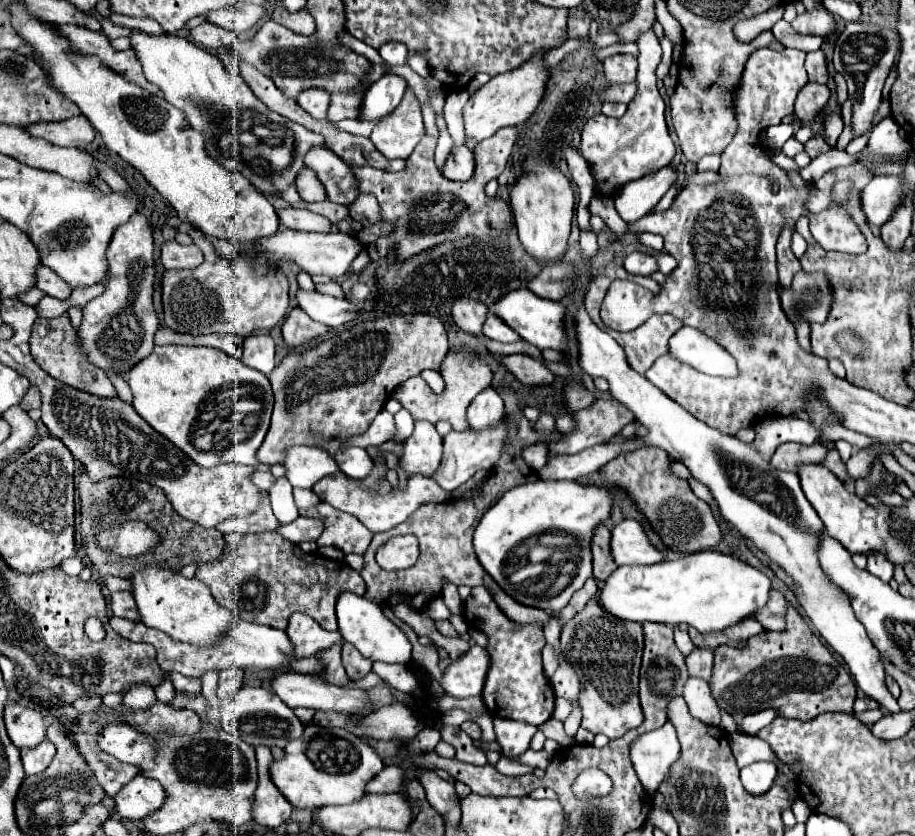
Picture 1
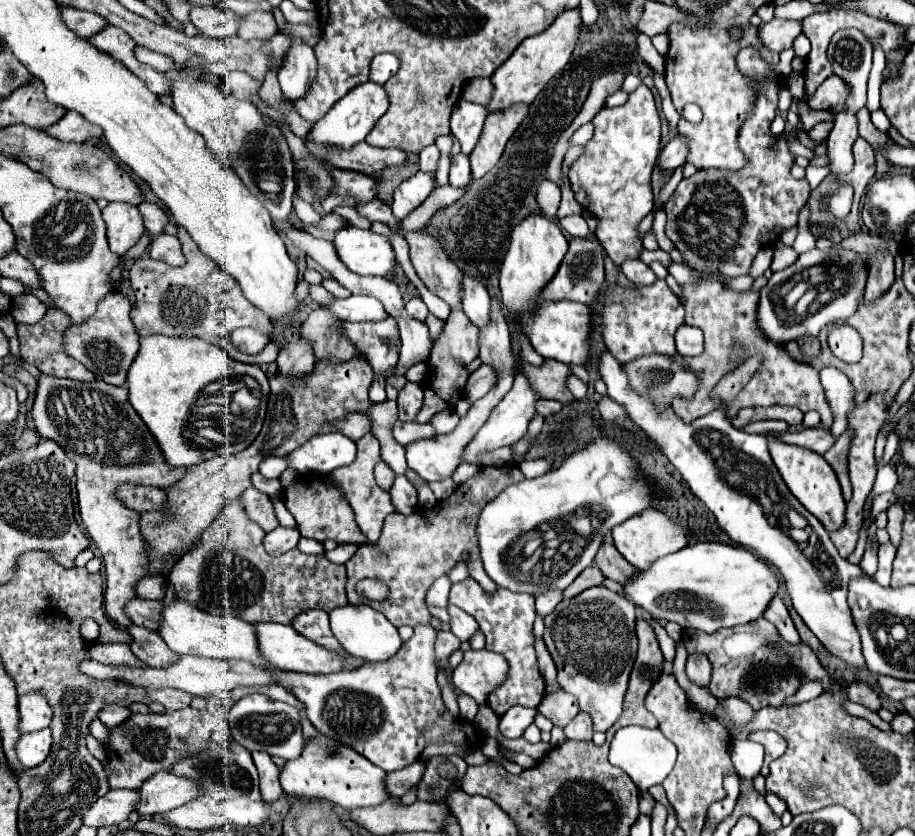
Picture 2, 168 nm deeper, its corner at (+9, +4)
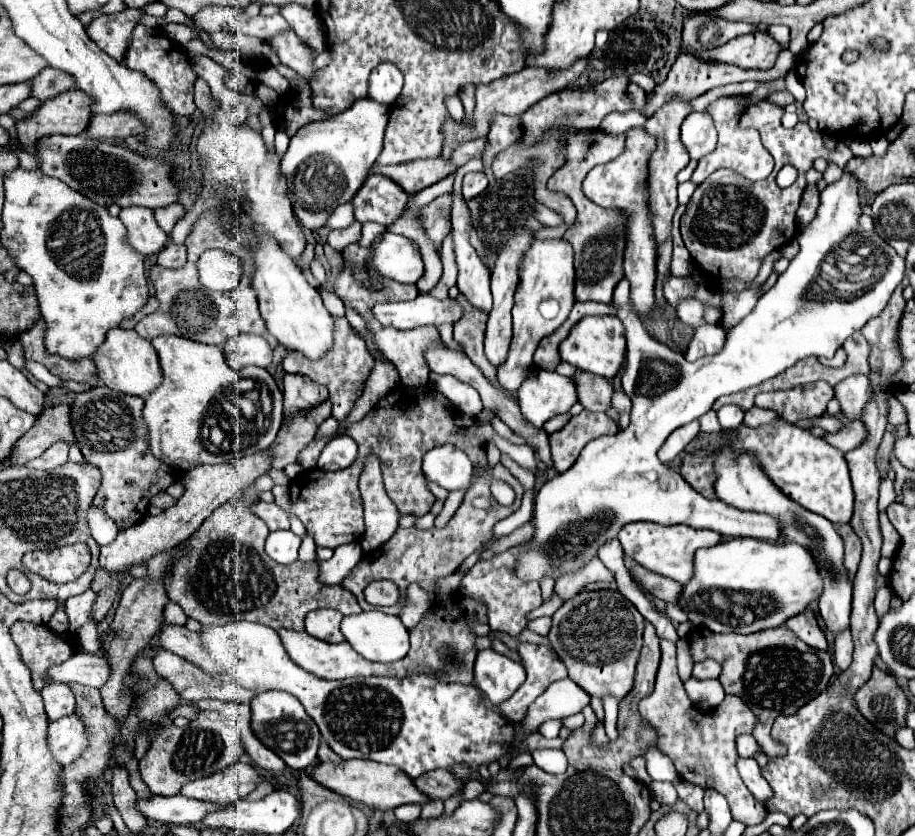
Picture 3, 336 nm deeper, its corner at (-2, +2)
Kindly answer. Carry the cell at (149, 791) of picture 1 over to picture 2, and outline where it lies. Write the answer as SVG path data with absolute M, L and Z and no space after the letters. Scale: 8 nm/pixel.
M156 772L146 780L146 784L142 784L142 788L138 788L138 792L140 802L136 812L140 816L154 816L196 798L200 788L188 778L180 778L170 772Z

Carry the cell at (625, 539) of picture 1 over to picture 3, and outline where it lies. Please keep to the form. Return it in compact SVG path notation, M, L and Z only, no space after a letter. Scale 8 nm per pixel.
M631 522L629 526L623 526L617 534L621 548L625 556L639 562L643 568L657 572L661 576L669 576L677 580L679 584L689 582L693 578L693 554L699 548L709 548L713 544L719 544L723 540L721 534L705 528L691 528L685 524L675 526L661 526L653 522Z

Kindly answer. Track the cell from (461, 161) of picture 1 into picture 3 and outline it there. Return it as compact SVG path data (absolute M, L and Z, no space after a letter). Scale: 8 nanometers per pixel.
M467 172L463 178L463 198L471 200L487 188L487 178L483 172Z

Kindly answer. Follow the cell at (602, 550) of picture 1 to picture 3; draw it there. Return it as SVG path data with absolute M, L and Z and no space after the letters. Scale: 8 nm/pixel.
M635 566L633 576L637 580L641 580L645 590L649 590L655 598L661 598L661 600L665 600L669 604L677 604L677 598L681 598L681 586L679 586L679 582L675 582L671 578L649 572L643 566Z

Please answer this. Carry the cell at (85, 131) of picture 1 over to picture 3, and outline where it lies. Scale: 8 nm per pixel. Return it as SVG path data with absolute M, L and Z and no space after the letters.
M125 110L117 114L95 114L85 134L95 140L111 140L141 134L143 130L145 124L141 124L141 120L135 114L129 114L129 110Z

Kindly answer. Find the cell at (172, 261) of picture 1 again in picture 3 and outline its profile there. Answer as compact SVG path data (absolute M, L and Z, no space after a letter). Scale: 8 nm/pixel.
M169 242L159 254L157 254L157 264L163 268L181 268L187 260L187 252L183 244Z

